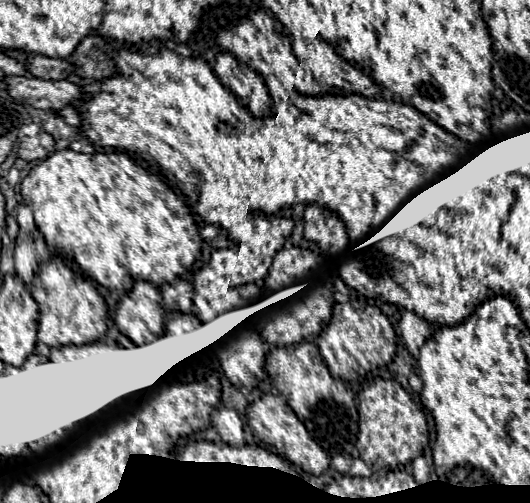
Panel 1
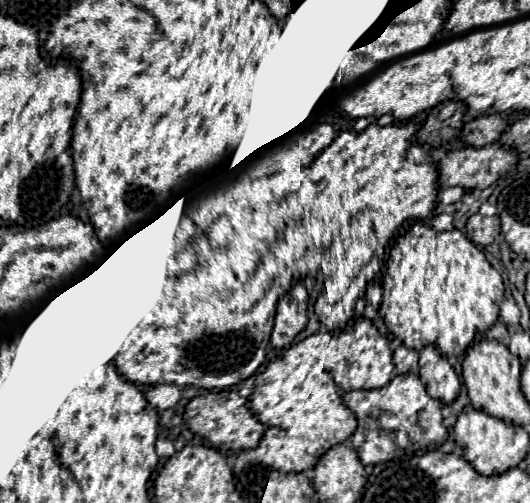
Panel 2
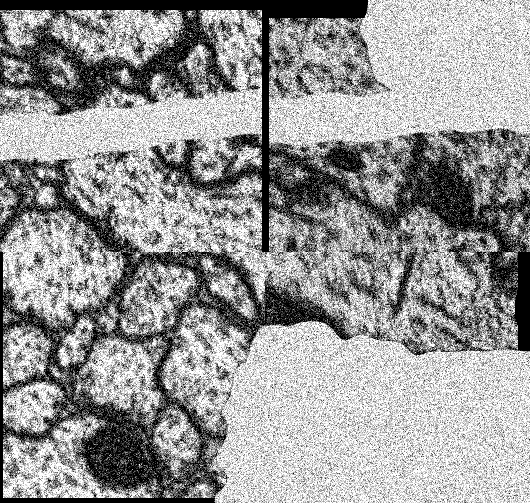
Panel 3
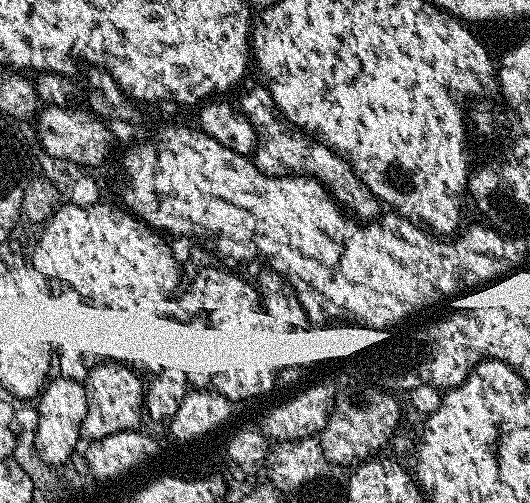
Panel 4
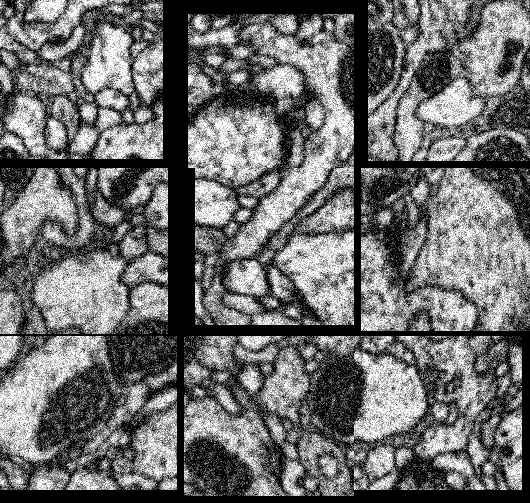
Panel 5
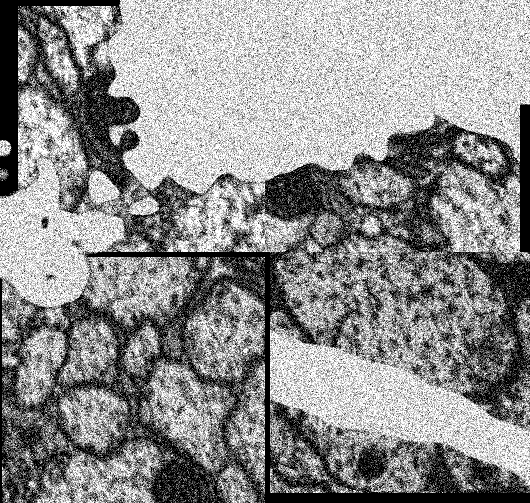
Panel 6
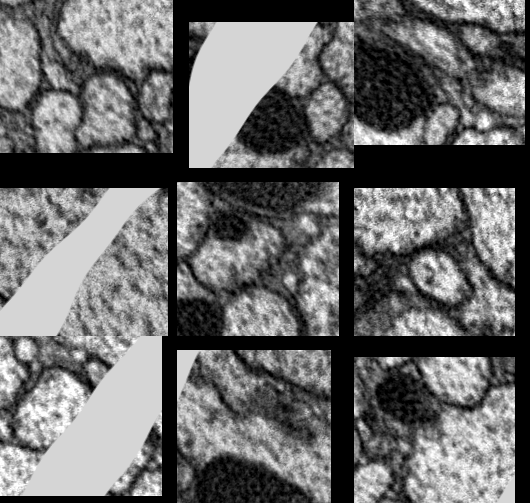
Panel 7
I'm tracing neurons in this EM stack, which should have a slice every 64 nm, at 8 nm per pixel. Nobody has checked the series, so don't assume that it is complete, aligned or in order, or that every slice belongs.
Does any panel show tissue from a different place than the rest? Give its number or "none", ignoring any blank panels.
5

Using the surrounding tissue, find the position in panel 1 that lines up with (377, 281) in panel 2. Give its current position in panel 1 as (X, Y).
(204, 222)

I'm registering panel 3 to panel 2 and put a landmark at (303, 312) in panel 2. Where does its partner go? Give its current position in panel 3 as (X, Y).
(212, 281)

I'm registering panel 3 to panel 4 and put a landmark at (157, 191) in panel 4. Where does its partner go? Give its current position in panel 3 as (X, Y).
(108, 198)

